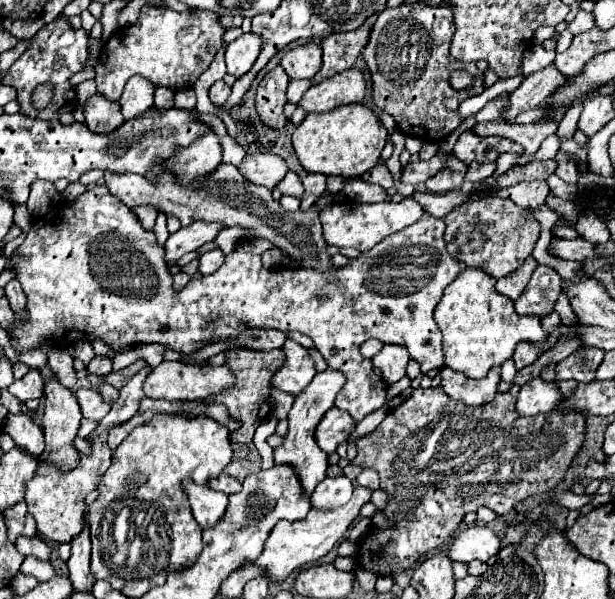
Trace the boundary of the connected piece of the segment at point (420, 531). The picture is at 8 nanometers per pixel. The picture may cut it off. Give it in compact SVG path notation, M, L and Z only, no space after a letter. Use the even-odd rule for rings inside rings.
M417 387L409 399L391 409L379 427L357 439L357 457L351 461L379 471L381 489L389 495L383 515L395 529L371 529L359 543L359 565L375 575L399 575L415 565L419 555L445 545L457 531L461 519L481 505L493 509L497 515L509 513L519 501L537 493L551 491L563 481L571 459L583 445L585 417L581 413L549 413L537 417L521 417L515 409L511 393L497 393L495 399L481 407L469 407L463 401L453 401L441 387ZM525 471L541 471L541 481L531 483L533 475Z

